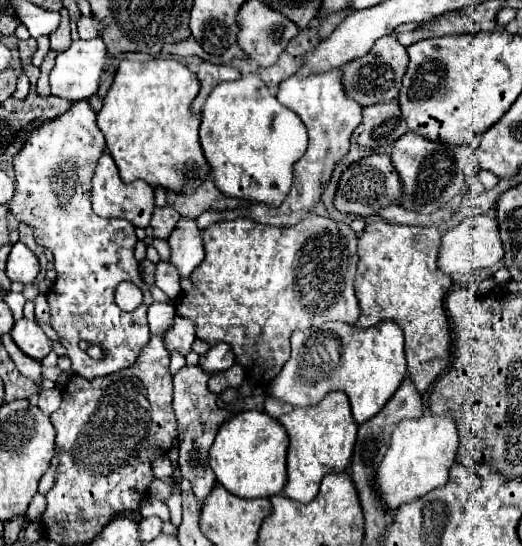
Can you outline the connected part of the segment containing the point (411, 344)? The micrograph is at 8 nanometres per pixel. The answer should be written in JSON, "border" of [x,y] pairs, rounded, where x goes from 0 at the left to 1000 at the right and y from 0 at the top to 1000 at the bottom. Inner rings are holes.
{"border":[[[741,403],[703,410],[688,432],[684,487],[684,549],[692,579],[684,601],[707,601],[722,590],[749,586],[776,612],[776,652],[791,703],[810,722],[830,696],[860,670],[864,615],[852,575],[852,542],[868,520],[864,505],[837,487],[845,425],[837,418],[764,414]]]}

